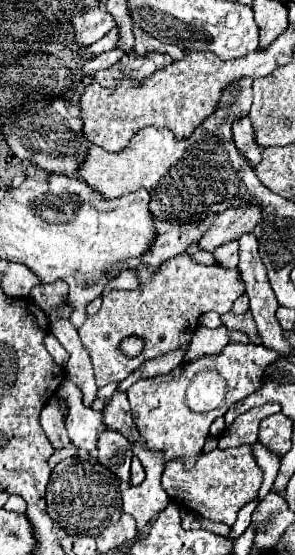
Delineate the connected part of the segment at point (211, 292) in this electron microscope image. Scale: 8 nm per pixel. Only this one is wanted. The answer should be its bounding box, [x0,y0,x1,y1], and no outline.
[78,253,258,387]

